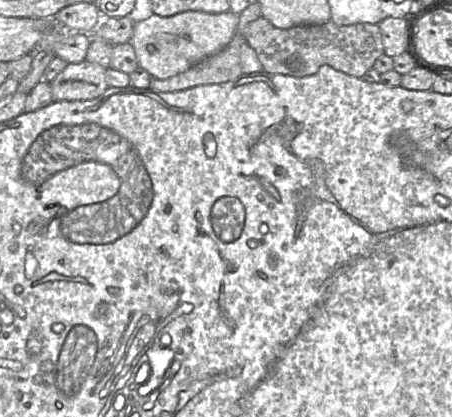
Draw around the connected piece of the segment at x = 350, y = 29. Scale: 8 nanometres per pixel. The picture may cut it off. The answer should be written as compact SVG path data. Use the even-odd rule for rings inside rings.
M260 16L245 26L243 36L255 50L264 71L293 77L314 75L321 66L328 65L350 76L361 78L384 54L380 28L378 24L371 23L337 25L330 20L324 24L280 29Z

